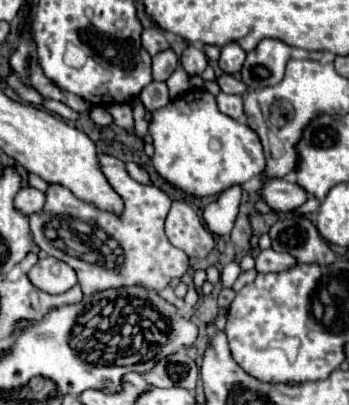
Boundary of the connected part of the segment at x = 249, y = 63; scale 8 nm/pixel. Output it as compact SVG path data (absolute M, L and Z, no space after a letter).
M263 39L247 53L241 69L243 83L249 89L263 89L277 85L283 79L285 63L291 59L291 47L279 39Z

